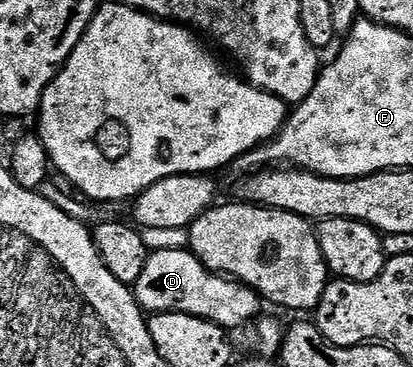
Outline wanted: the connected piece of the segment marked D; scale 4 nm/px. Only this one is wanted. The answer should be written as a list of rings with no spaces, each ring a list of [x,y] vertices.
[[[185,248],[150,252],[140,278],[132,285],[132,295],[138,299],[139,309],[143,313],[192,314],[227,330],[242,328],[249,320],[257,321],[263,315],[264,307],[264,301],[256,289],[229,276],[209,272],[198,257]]]

